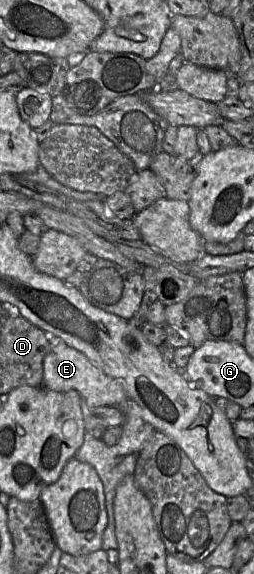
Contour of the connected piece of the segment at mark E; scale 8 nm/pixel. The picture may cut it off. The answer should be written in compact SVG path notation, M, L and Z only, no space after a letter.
M56 339L43 360L43 386L58 392L75 390L88 407L117 406L128 399L119 382L93 365L82 352Z

